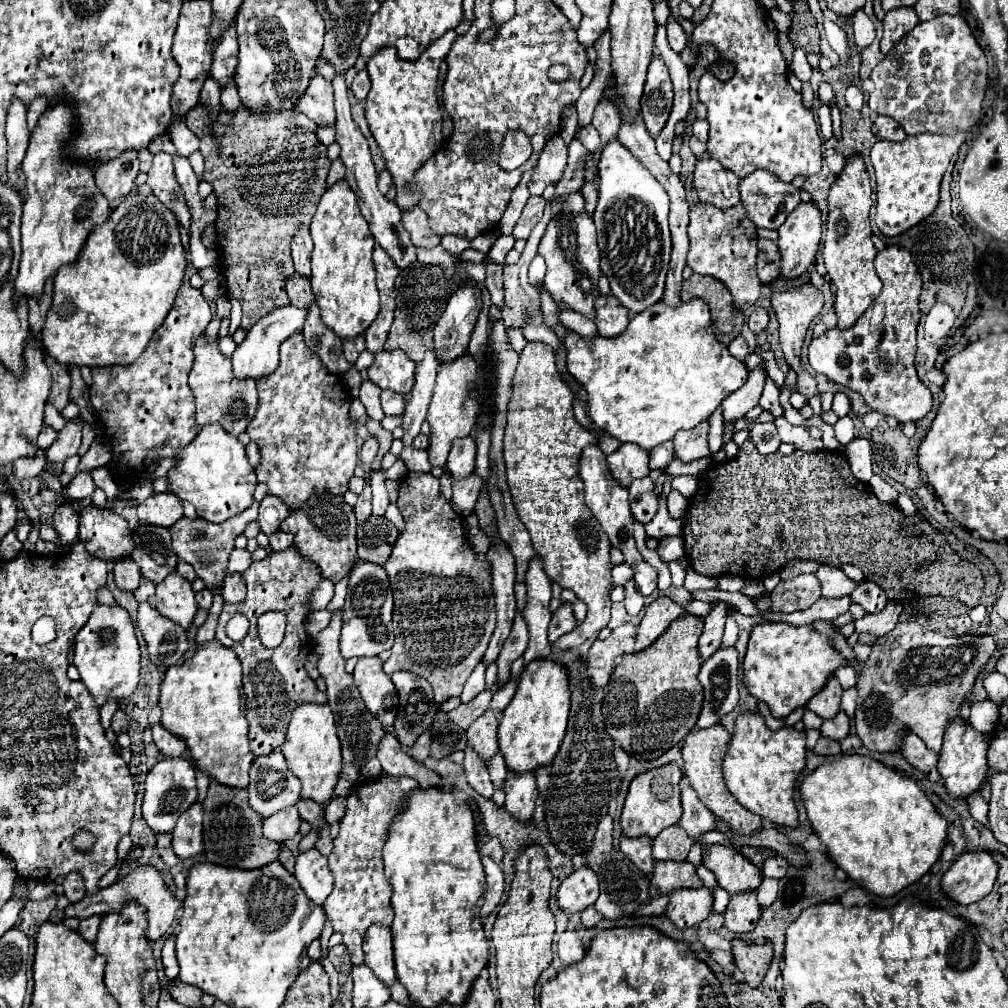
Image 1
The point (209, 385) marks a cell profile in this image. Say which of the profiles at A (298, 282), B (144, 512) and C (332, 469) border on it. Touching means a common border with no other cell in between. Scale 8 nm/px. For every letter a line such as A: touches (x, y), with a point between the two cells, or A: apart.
A: apart
B: apart
C: touches (256, 407)

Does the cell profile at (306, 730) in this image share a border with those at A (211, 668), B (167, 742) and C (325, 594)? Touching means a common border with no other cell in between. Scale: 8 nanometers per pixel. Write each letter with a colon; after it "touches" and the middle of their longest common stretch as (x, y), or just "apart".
A: apart
B: apart
C: apart

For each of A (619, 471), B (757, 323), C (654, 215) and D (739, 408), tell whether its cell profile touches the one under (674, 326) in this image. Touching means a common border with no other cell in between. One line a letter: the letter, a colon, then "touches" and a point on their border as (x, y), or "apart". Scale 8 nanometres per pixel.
A: touches (636, 445)
B: apart
C: touches (647, 307)
D: touches (735, 389)

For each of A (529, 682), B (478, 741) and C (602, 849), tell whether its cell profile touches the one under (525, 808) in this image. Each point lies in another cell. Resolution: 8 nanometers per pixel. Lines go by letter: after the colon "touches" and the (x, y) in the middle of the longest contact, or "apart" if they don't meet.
A: touches (520, 772)
B: apart
C: apart

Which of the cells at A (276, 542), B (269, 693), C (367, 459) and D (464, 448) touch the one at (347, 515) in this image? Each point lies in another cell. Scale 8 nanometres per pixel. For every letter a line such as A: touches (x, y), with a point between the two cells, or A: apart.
A: touches (289, 531)
B: touches (310, 559)
C: apart
D: apart

